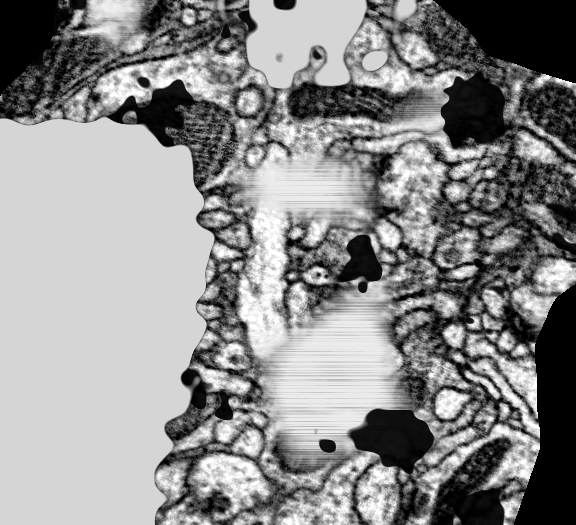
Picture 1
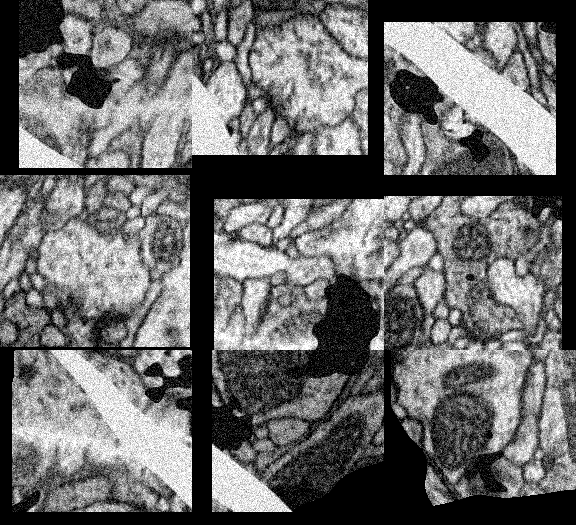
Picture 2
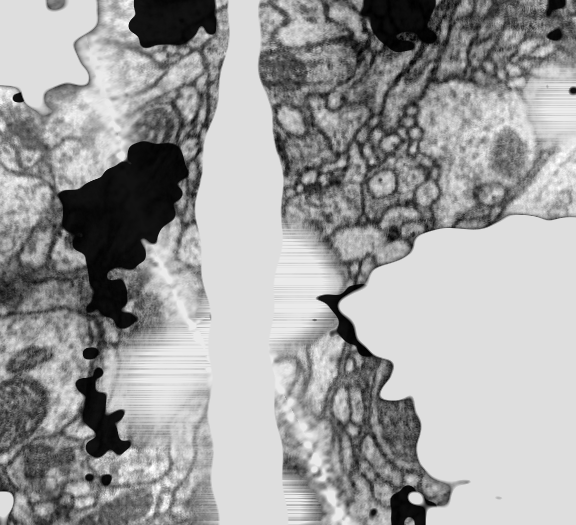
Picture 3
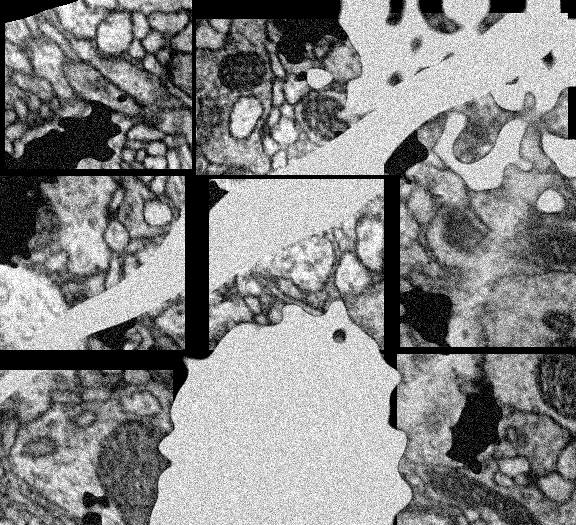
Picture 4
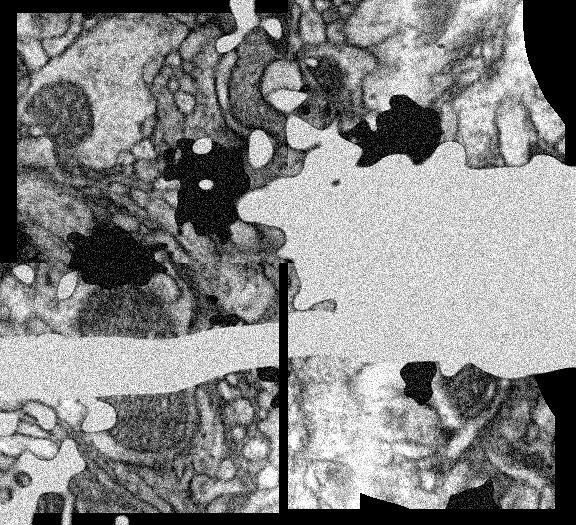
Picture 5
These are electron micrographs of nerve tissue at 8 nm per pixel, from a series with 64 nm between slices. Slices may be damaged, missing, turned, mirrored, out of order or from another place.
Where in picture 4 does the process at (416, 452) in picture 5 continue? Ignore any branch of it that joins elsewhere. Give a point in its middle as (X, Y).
(511, 467)

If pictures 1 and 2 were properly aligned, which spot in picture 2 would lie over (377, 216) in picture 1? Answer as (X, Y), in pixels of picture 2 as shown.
(63, 308)

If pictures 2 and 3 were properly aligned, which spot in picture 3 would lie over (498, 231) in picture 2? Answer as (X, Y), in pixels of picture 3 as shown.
(311, 64)

